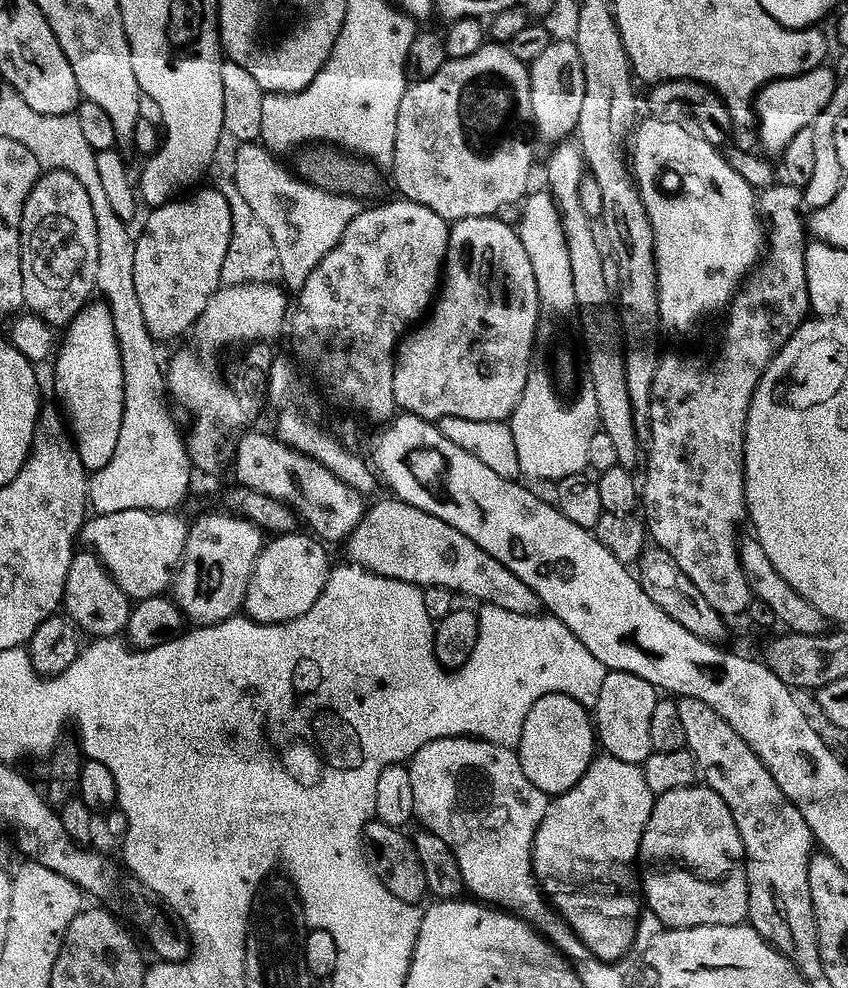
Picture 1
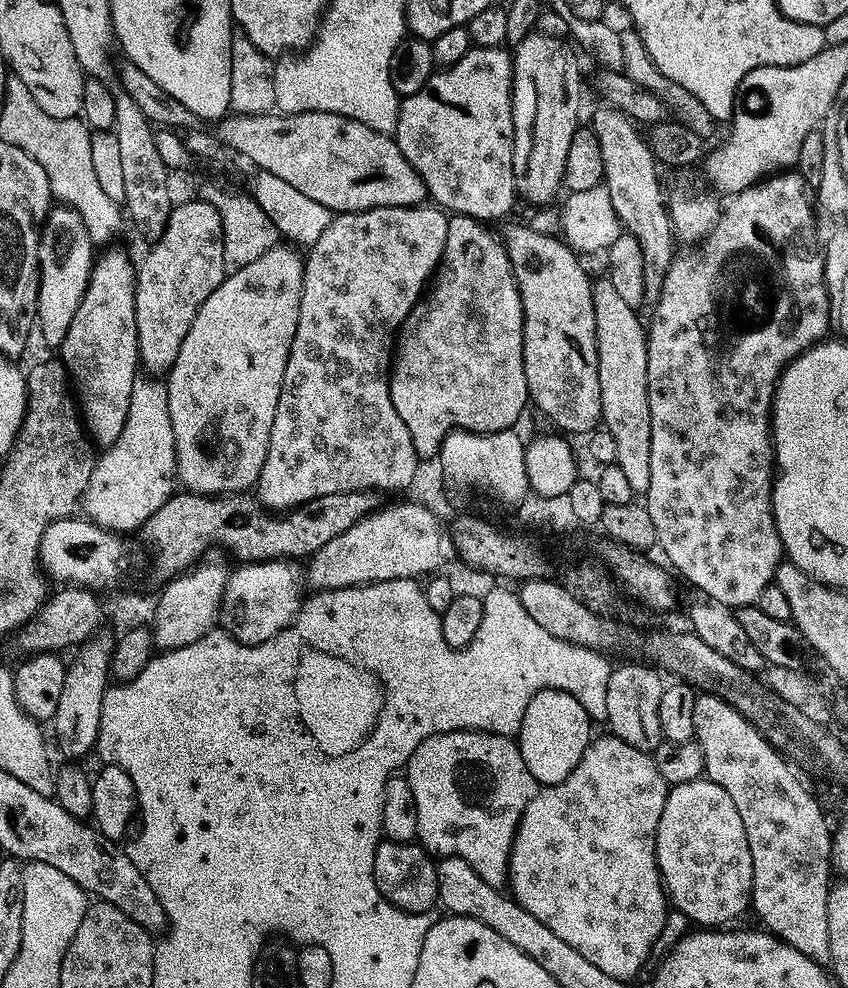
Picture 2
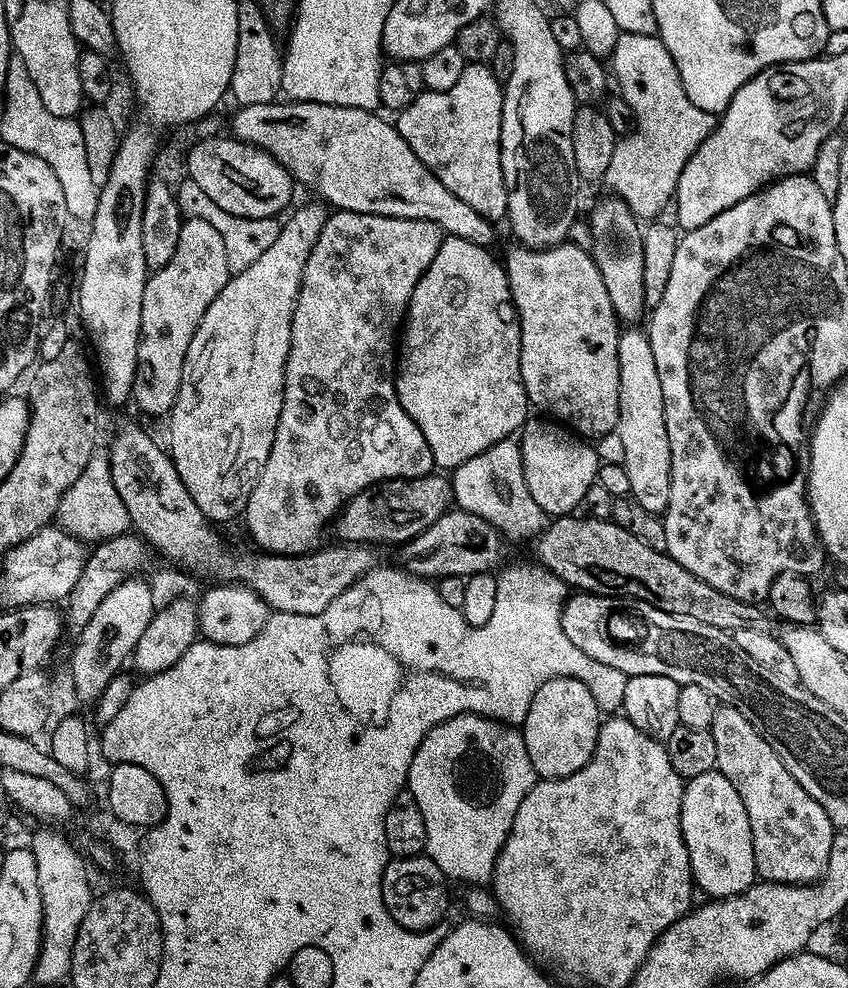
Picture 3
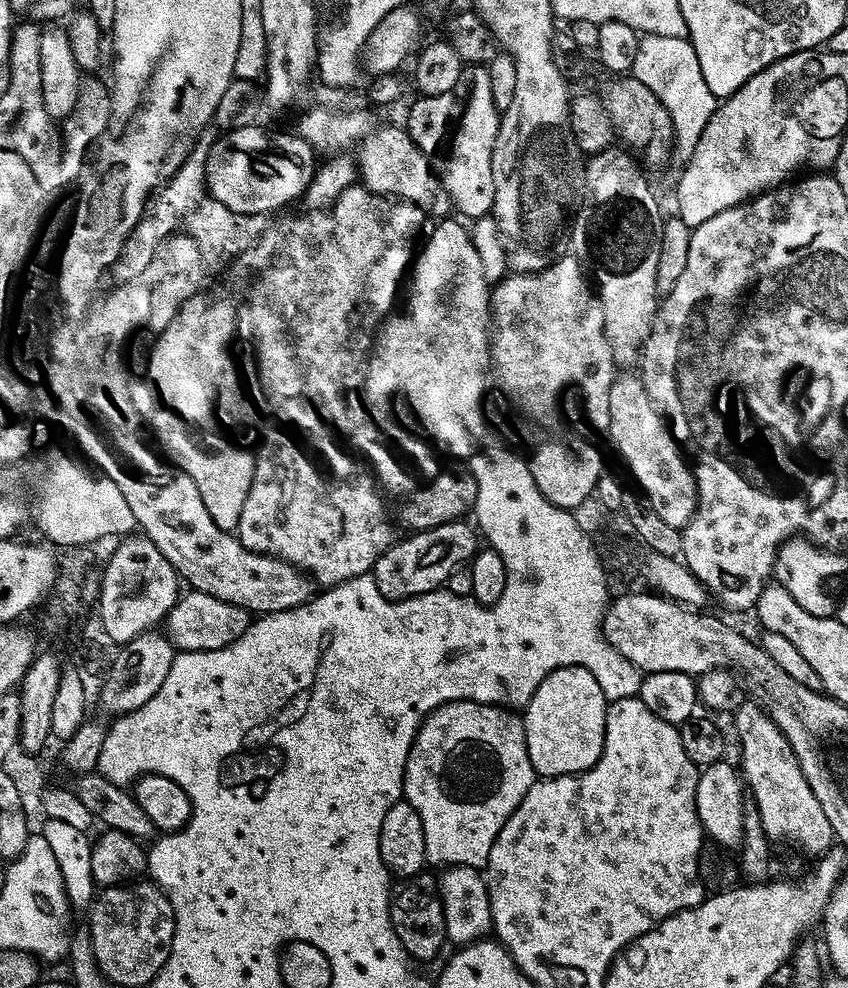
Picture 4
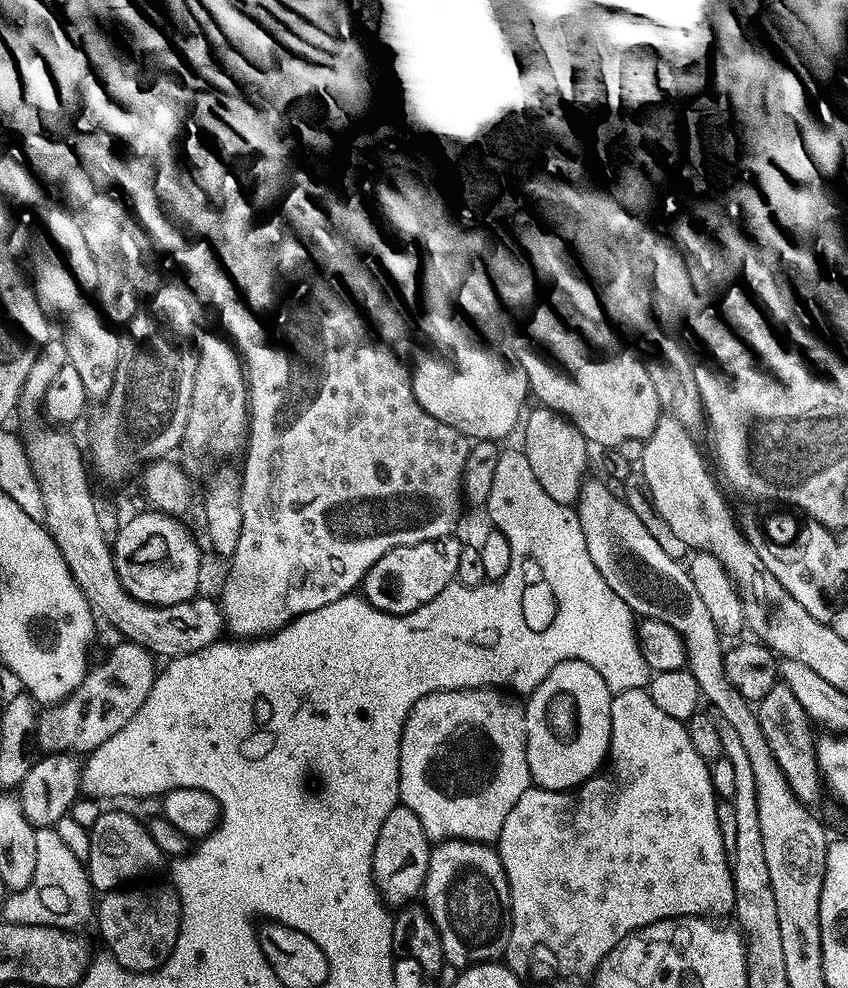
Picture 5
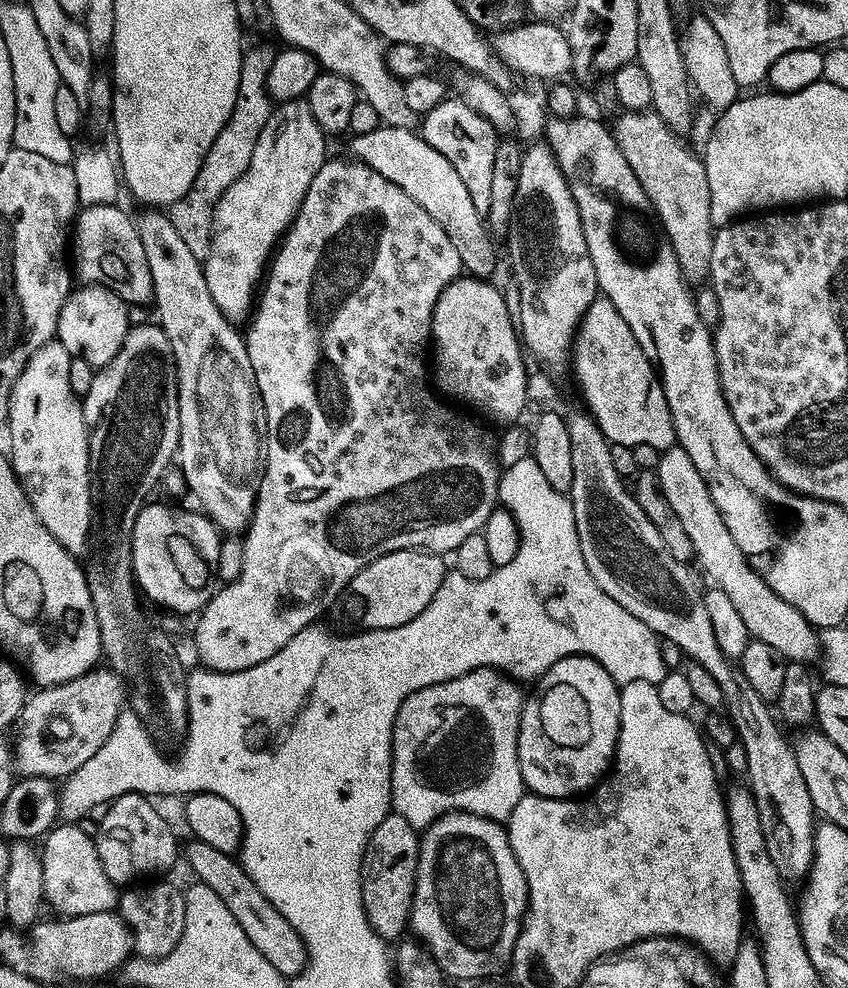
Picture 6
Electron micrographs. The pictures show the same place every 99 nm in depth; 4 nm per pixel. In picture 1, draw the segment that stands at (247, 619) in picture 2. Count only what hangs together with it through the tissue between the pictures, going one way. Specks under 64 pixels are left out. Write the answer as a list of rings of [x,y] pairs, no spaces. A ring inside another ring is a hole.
[[[297,530],[273,535],[260,549],[260,557],[256,559],[256,564],[252,568],[252,577],[246,586],[243,615],[257,620],[259,624],[281,624],[306,614],[306,610],[314,606],[318,594],[322,594],[322,586],[328,577],[330,563],[328,564],[328,552],[324,549],[327,547],[315,535],[303,536],[302,532]]]

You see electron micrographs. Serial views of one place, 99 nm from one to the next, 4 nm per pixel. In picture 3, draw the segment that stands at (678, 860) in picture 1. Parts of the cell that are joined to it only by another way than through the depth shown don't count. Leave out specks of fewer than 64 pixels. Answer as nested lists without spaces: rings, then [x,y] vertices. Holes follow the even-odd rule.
[[[723,771],[698,774],[685,783],[680,826],[692,867],[692,879],[695,887],[705,892],[705,897],[742,894],[751,884],[757,883],[750,818],[746,818],[746,806],[742,806],[734,782],[730,782]]]

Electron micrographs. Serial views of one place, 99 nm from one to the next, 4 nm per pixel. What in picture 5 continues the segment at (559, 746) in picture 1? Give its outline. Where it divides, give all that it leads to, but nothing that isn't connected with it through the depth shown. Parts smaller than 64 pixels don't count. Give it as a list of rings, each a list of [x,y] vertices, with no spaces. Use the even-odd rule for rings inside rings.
[[[563,660],[531,692],[524,704],[526,718],[526,758],[533,781],[552,792],[566,792],[580,785],[605,767],[610,746],[610,706],[614,693],[608,689],[602,674],[581,660]]]

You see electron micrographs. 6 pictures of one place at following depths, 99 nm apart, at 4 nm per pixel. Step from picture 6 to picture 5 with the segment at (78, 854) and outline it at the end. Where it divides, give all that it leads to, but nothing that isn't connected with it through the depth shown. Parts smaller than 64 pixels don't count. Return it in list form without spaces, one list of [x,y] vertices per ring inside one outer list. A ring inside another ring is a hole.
[[[55,827],[36,828],[38,858],[35,863],[33,880],[21,892],[13,892],[3,901],[3,919],[12,924],[43,924],[46,927],[76,930],[79,924],[91,921],[94,916],[94,889],[88,881],[88,869],[85,861],[58,838]]]

